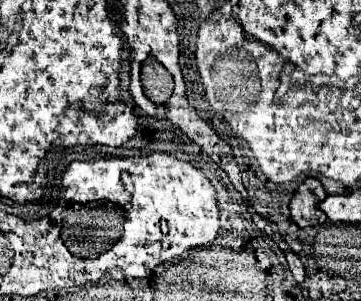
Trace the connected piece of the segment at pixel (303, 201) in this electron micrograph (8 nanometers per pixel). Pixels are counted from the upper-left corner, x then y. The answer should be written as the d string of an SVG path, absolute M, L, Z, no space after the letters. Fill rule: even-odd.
M306 179L294 193L290 201L290 213L298 227L310 227L310 225L322 225L326 223L326 215L318 209L318 203L324 201L328 193L324 191L322 183L318 179Z

